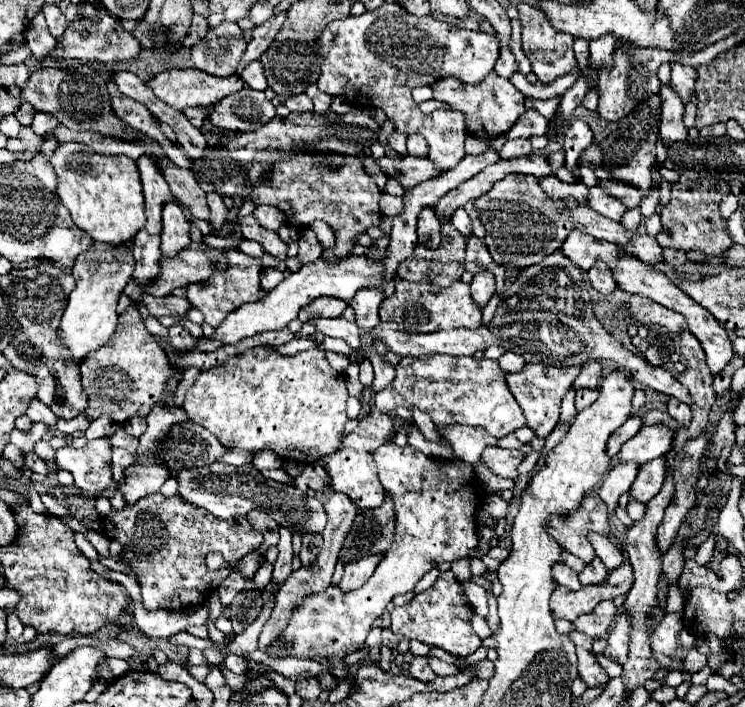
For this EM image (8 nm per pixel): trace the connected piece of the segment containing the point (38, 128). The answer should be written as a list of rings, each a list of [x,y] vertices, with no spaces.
[[[36,113],[34,121],[32,121],[32,131],[36,135],[46,135],[50,131],[54,131],[58,125],[56,117],[50,117],[50,113]]]

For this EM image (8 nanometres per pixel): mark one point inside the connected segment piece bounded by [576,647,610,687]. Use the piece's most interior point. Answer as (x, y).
(589, 669)

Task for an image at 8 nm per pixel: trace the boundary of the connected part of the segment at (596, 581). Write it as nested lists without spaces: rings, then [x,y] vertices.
[[[594,559],[586,569],[580,573],[580,583],[582,585],[602,585],[608,577],[608,571],[600,559]]]

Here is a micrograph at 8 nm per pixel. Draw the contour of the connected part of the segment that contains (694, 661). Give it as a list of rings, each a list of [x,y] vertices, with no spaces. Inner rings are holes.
[[[693,647],[688,652],[686,659],[684,659],[684,671],[686,671],[686,675],[692,675],[692,673],[696,673],[698,669],[702,669],[706,664],[706,656]]]

